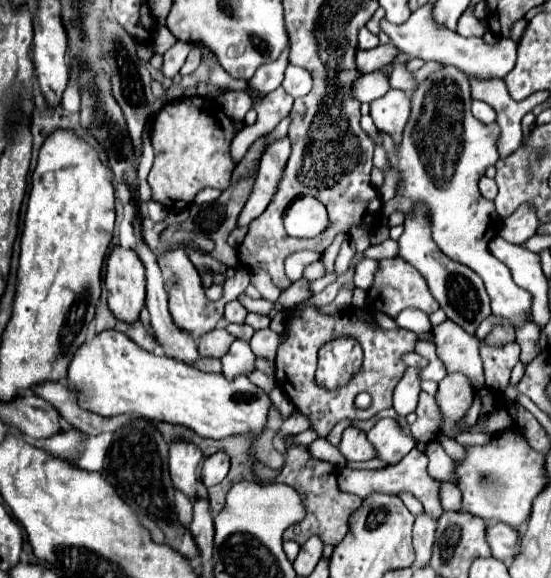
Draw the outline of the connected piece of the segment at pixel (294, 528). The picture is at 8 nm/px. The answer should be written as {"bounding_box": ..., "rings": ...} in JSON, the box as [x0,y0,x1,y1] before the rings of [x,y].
{"bounding_box":[273,445,361,545],"rings":[[[287,445],[287,461],[283,465],[283,469],[279,471],[279,475],[273,479],[277,483],[285,483],[285,485],[291,485],[297,493],[303,495],[303,505],[305,505],[305,517],[301,523],[297,525],[291,525],[283,539],[291,539],[291,541],[297,541],[299,545],[303,545],[309,535],[313,533],[319,533],[321,539],[329,545],[339,545],[341,539],[347,535],[349,531],[349,517],[351,513],[361,505],[361,497],[357,495],[351,495],[351,493],[343,493],[339,491],[337,487],[337,467],[327,463],[327,461],[321,461],[321,459],[315,459],[307,445]]]}

